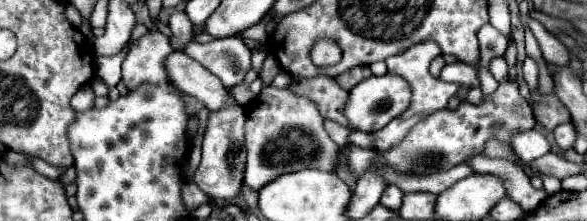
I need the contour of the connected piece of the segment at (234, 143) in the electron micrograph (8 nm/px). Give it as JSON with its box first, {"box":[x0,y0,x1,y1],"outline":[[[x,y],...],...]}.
{"box":[193,108,245,202],"outline":[[[225,108],[211,112],[209,124],[205,128],[201,164],[193,176],[193,182],[215,202],[233,202],[243,188],[245,172],[245,136],[243,136],[245,112],[241,108]]]}

